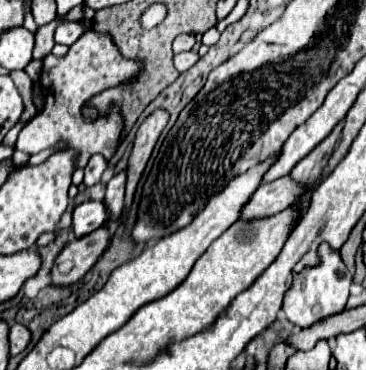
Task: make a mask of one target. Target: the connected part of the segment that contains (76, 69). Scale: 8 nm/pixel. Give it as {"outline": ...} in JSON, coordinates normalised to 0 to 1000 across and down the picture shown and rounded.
{"outline":[[[153,49],[148,59],[126,65],[126,70],[109,70],[104,86],[98,86],[98,119],[93,119],[93,162],[115,162],[120,178],[115,178],[115,195],[109,195],[109,238],[115,238],[115,259],[126,259],[120,270],[120,292],[115,303],[104,303],[104,314],[93,324],[82,324],[49,362],[49,384],[44,384],[44,405],[60,405],[71,416],[104,416],[126,400],[148,400],[164,378],[180,384],[186,400],[208,405],[208,427],[202,427],[202,449],[208,454],[230,454],[235,438],[246,432],[251,416],[279,416],[290,432],[306,427],[306,416],[317,411],[322,400],[322,373],[328,373],[328,357],[333,357],[333,330],[328,330],[328,303],[317,292],[301,297],[301,308],[279,314],[279,319],[262,319],[262,324],[230,324],[219,314],[219,292],[224,281],[262,259],[268,249],[290,243],[290,238],[306,238],[306,232],[322,232],[322,222],[339,222],[361,205],[372,205],[372,195],[388,184],[383,168],[366,168],[366,162],[344,162],[333,157],[333,146],[311,130],[306,119],[306,103],[295,92],[268,92],[257,81],[235,81],[197,124],[191,124],[191,141],[175,151],[175,157],[153,157],[148,146],[137,146],[148,122],[148,76],[164,65],[164,49]]]}

